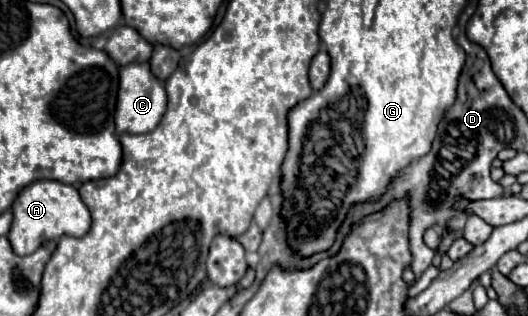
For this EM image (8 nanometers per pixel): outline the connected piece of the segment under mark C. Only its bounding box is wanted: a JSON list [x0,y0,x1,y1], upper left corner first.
[115,63,167,133]

